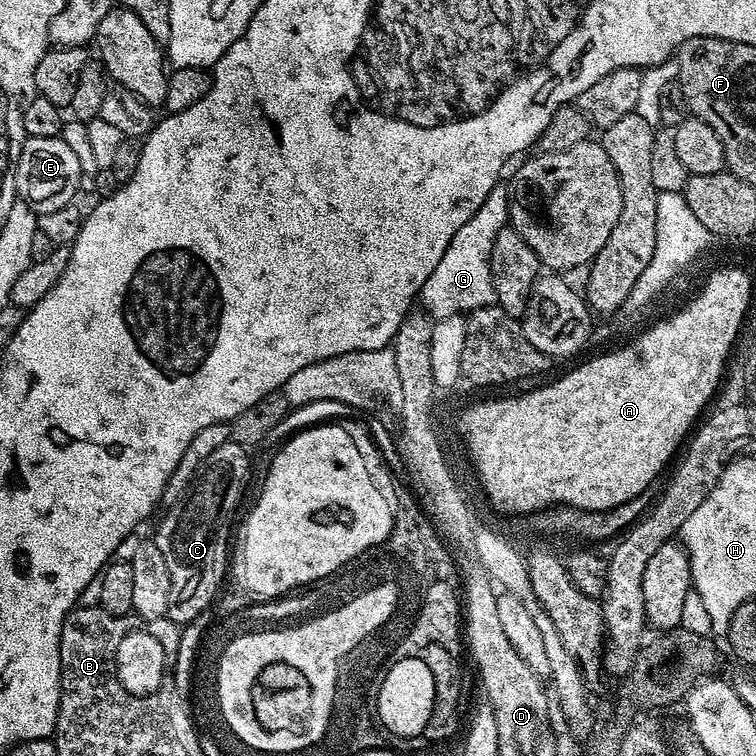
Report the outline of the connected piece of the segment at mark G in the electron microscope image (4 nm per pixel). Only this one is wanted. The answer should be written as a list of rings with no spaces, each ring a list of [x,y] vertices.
[[[503,183],[494,186],[486,194],[486,202],[478,206],[473,216],[468,217],[466,226],[452,234],[442,262],[434,266],[434,274],[426,278],[419,292],[418,300],[423,311],[433,321],[448,318],[450,315],[461,315],[473,312],[475,308],[491,308],[496,304],[496,295],[490,274],[490,250],[494,248],[494,238],[508,224],[508,189]]]

